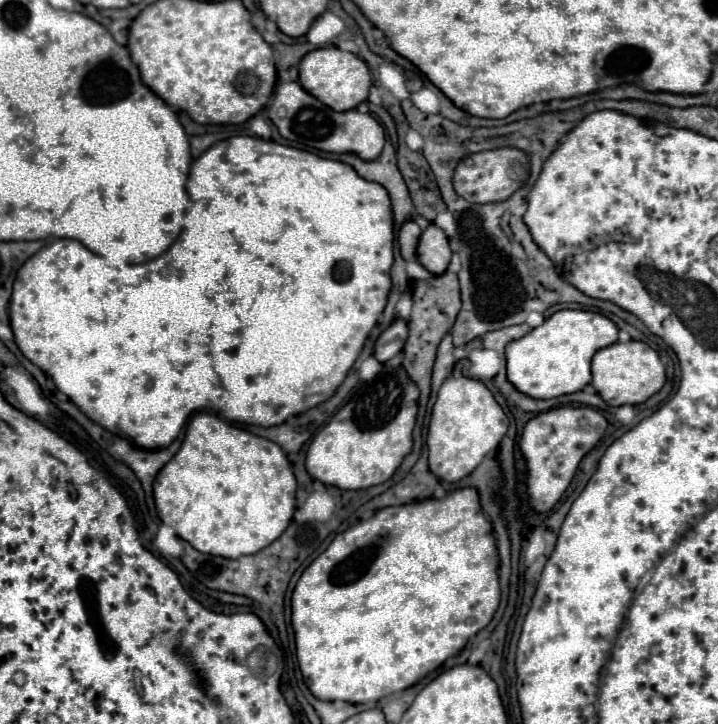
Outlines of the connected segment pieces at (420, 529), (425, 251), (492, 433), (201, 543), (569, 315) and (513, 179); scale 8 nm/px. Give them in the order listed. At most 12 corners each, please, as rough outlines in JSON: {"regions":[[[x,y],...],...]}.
{"regions":[[[478,492],[378,510],[292,592],[318,700],[410,688],[488,626]],[[436,224],[420,234],[418,262],[432,274],[448,268],[452,250]],[[450,376],[428,466],[456,484],[498,448],[508,418],[474,378]],[[200,412],[154,480],[198,552],[256,554],[292,520],[276,442]],[[560,310],[508,342],[508,380],[536,400],[590,382],[618,342],[606,316]],[[518,148],[466,156],[454,188],[464,200],[506,200],[528,178]]]}

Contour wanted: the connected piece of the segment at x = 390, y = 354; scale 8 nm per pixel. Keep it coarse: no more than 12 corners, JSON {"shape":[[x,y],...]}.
{"shape":[[392,322],[374,344],[374,358],[388,362],[406,344],[408,324]]}

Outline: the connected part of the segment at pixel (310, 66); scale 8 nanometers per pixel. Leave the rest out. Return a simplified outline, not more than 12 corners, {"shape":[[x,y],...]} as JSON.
{"shape":[[336,46],[300,62],[300,86],[332,110],[366,102],[370,70]]}

